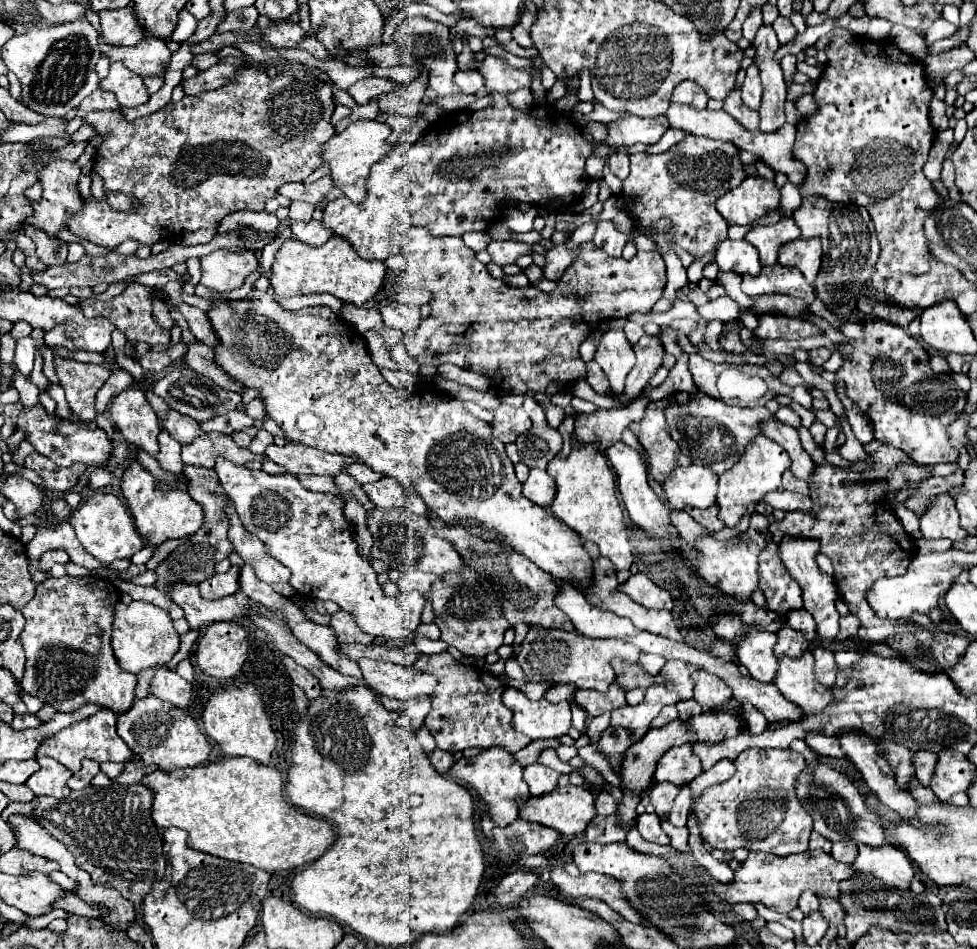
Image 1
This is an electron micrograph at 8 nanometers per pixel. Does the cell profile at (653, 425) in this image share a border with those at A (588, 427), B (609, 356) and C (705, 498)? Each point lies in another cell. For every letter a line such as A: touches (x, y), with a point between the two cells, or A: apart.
A: touches (643, 416)
B: apart
C: touches (674, 469)

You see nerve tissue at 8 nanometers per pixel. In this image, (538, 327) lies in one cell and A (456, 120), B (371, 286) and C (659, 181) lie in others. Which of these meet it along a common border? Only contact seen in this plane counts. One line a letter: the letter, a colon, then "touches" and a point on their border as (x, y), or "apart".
A: touches (429, 232)
B: apart
C: touches (665, 271)

